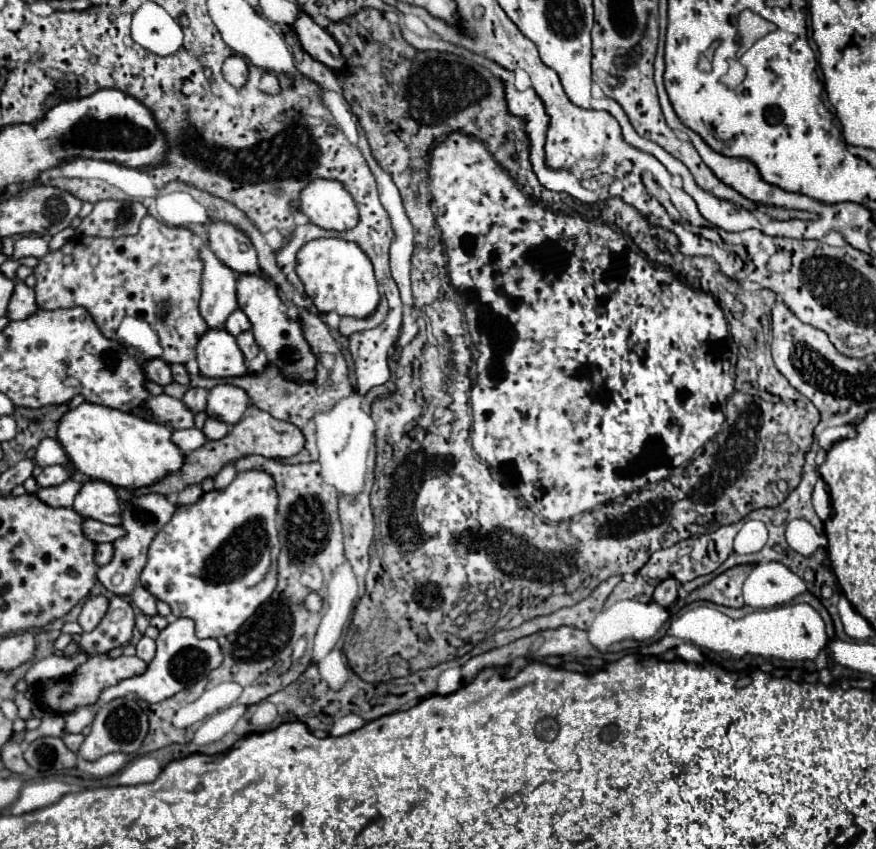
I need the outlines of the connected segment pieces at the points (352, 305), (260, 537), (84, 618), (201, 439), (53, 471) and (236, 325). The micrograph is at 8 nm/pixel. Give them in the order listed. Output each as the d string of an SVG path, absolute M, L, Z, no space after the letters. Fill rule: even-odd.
M343 239L309 241L297 253L297 275L305 285L307 297L321 314L335 311L341 317L365 319L379 305L379 291L371 261L355 243L347 243Z
M263 471L239 473L227 491L205 493L197 503L175 511L171 521L157 533L149 545L149 561L141 573L141 585L157 599L171 607L175 617L189 617L195 621L197 637L219 639L237 631L255 609L275 589L277 569L277 493L273 479Z
M101 595L89 597L79 615L79 625L83 627L83 631L93 631L101 623L103 615L107 613L107 607L109 607L109 601L105 597L101 597Z
M181 429L181 431L173 431L173 437L171 437L179 449L185 453L185 455L191 455L191 451L197 451L199 447L203 447L203 443L207 443L203 431L199 429Z
M49 465L35 479L37 479L39 487L53 487L53 485L65 483L69 479L69 473L67 473L67 469L63 465Z
M235 309L235 311L229 315L227 323L225 323L225 331L231 333L233 337L237 337L239 333L249 331L249 329L251 329L251 323L249 323L247 315L245 315L241 309Z

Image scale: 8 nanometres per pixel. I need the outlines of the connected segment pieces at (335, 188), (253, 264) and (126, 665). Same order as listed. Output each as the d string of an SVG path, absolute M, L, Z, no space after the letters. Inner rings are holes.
M311 181L301 191L301 211L313 225L329 231L349 231L359 223L353 197L337 181Z
M213 221L209 225L209 247L239 275L255 275L259 273L257 253L251 241L233 225Z
M95 655L85 665L81 665L75 673L71 673L69 677L53 679L53 681L43 683L37 689L37 699L39 699L39 703L41 703L43 709L51 709L51 711L57 711L57 713L77 711L79 707L83 707L87 703L93 703L97 699L97 695L99 695L101 689L105 689L109 685L115 685L121 679L139 675L139 673L145 671L145 667L147 667L147 663L141 661L139 657L125 657L125 655L121 655L117 659L109 659L107 655Z

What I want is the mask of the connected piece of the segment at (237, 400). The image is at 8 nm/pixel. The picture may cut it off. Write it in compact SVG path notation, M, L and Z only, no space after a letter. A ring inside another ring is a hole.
M217 385L209 391L207 415L227 425L239 423L247 411L247 393L233 385Z

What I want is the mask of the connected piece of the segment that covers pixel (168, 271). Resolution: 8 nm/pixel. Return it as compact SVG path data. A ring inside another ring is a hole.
M145 215L141 221L141 229L133 237L119 239L101 239L101 237L83 237L75 235L61 249L49 251L39 265L33 269L37 279L35 295L39 309L61 309L61 307L85 307L95 319L101 333L109 339L115 339L115 327L119 327L119 319L123 315L139 315L139 319L147 319L147 323L157 331L159 343L163 343L163 361L173 365L195 359L195 347L207 325L199 315L199 283L203 275L203 263L199 263L199 249L193 241L193 233L183 227L167 227ZM63 259L71 259L71 263L63 265Z

